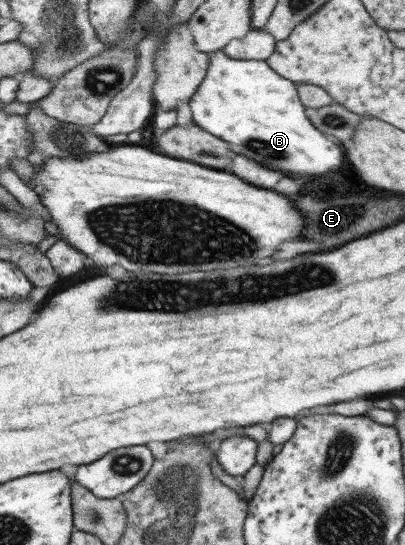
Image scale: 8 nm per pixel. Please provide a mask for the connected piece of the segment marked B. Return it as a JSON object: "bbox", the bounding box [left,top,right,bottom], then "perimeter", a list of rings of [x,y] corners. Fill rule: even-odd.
{"bbox":[189,51,344,176],"perimeter":[[[222,51],[209,54],[208,67],[200,86],[189,97],[192,122],[209,135],[217,136],[223,142],[235,144],[245,156],[261,162],[269,170],[281,170],[297,176],[323,176],[331,168],[341,166],[344,145],[319,133],[304,113],[299,102],[296,83],[279,76],[264,60],[235,60]]]}

